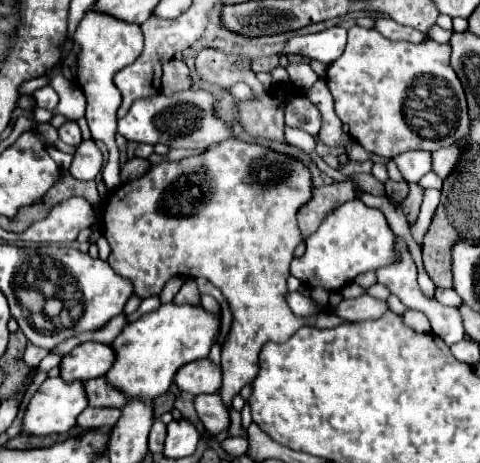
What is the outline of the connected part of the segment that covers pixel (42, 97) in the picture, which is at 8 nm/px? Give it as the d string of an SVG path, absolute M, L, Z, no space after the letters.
M45 86L41 90L35 90L35 102L39 108L45 108L45 110L55 110L57 104L59 104L59 96L57 92L51 88L51 86Z

